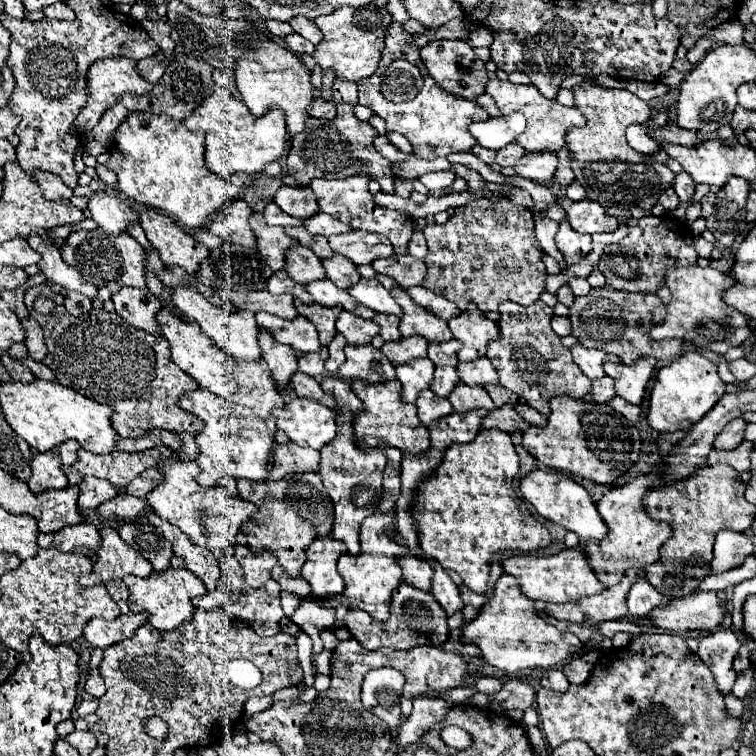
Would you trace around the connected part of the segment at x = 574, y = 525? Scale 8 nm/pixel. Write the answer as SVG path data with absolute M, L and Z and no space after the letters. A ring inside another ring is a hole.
M535 469L535 471L527 473L521 479L519 491L535 507L535 511L541 517L545 517L545 519L561 525L563 529L573 531L579 537L597 537L597 539L601 539L601 537L607 535L607 525L603 523L601 515L597 513L597 509L595 509L595 505L593 505L593 501L589 497L589 493L577 481L573 481L573 477L557 473L557 471Z

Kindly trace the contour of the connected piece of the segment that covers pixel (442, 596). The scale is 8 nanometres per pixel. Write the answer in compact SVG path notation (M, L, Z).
M423 555L423 559L427 559L427 563L433 565L431 593L435 595L435 599L443 605L443 609L447 611L447 615L453 615L453 613L461 611L463 603L461 603L461 597L459 597L459 587L451 581L451 577L447 575L447 571L443 571L439 563L435 563L433 557Z

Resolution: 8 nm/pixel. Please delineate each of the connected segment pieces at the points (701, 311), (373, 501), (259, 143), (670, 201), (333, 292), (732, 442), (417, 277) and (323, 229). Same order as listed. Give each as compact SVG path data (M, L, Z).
M675 267L667 269L665 283L671 289L671 303L667 305L667 313L661 325L653 325L651 337L661 339L681 339L691 341L699 347L711 349L715 353L725 353L731 347L741 345L745 339L751 337L751 329L747 327L747 317L721 299L721 293L735 285L735 279L727 273L721 273L713 267Z
M339 423L337 425L337 437L323 445L319 473L323 477L323 485L335 505L335 523L333 523L333 537L343 541L347 545L347 551L351 555L359 553L359 527L361 521L377 511L377 505L381 501L381 479L383 469L387 463L385 449L369 449L363 451L355 445L355 433L353 425Z
M215 85L213 91L203 97L201 105L183 123L189 131L205 133L207 167L221 177L229 177L235 173L259 173L265 163L281 159L287 147L287 127L279 109L269 109L263 117L253 117L243 101L239 101L229 89L219 85Z
M665 189L665 193L659 195L659 203L665 207L665 211L673 211L679 205L679 199L673 189Z
M319 279L319 281L311 281L307 287L307 293L313 297L313 301L317 301L319 305L339 305L341 309L349 311L349 313L355 313L363 319L373 319L375 317L375 311L367 309L363 303L355 301L345 289L339 289L335 287L329 279Z
M739 417L739 419L733 419L733 421L729 421L727 425L725 425L725 429L719 433L719 437L715 437L715 441L713 441L713 449L723 449L723 451L727 451L727 449L737 449L739 445L741 445L741 441L743 441L743 431L745 431L745 421Z
M395 255L395 257L379 257L373 263L373 269L379 273L389 275L391 279L395 279L403 289L409 289L413 285L421 285L425 275L427 275L427 265L423 263L423 259L415 259L411 255Z
M319 211L315 217L309 217L307 223L303 223L303 225L307 227L309 233L325 235L325 237L335 235L335 233L347 233L347 231L351 231L349 225L345 225L345 223L341 223L339 219L327 215L327 213L321 213L321 211Z

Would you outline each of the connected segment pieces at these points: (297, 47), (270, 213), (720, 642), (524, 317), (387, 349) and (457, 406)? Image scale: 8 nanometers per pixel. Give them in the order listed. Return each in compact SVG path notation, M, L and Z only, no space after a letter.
M289 33L289 35L285 37L285 43L287 43L287 47L289 47L293 53L297 53L297 55L301 55L301 53L313 53L313 49L315 49L313 43L309 43L307 39L303 39L303 37L297 35L297 33Z
M269 203L269 205L265 207L263 215L265 215L265 221L267 221L269 225L279 225L279 227L295 227L295 225L301 225L299 219L295 219L295 217L291 217L291 215L287 215L287 213L283 213L275 203Z
M727 629L727 631L715 631L699 641L699 659L711 669L715 677L715 687L721 695L731 693L735 683L735 671L733 671L733 657L737 655L741 643L739 637Z
M541 299L529 307L501 303L499 313L499 339L487 345L487 359L493 363L495 371L499 373L499 383L505 389L523 397L543 415L549 415L551 397L567 395L573 399L581 399L589 391L591 379L581 373L571 357L571 349L563 347L561 337L551 329L551 307L547 307Z
M403 337L401 341L385 343L381 351L397 367L409 359L427 357L427 341L423 341L423 337Z
M463 381L459 383L459 387L455 387L455 393L451 393L451 397L447 399L453 405L453 409L459 413L465 413L471 409L487 409L487 411L495 409L495 403L491 401L491 397L483 387L465 385Z

